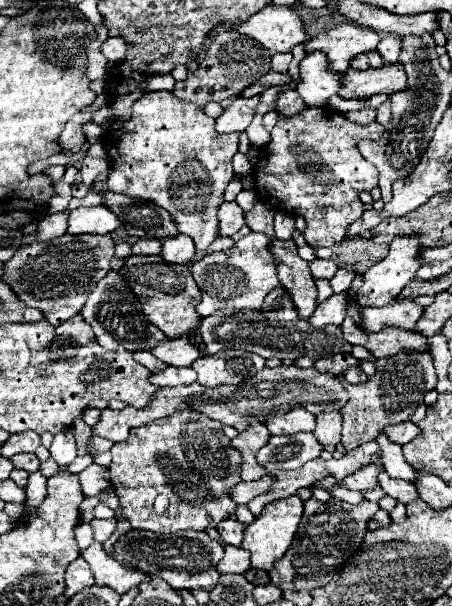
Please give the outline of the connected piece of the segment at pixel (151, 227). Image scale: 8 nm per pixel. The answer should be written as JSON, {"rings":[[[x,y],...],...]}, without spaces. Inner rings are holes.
{"rings":[[[105,174],[97,176],[95,188],[105,194],[105,206],[113,208],[113,212],[121,216],[121,222],[129,236],[165,240],[181,234],[171,214],[165,212],[163,208],[149,204],[147,200],[125,198],[125,196],[117,196],[115,192],[109,192],[105,188]]]}

